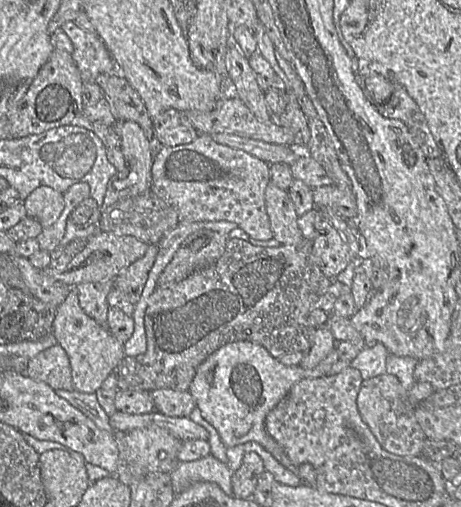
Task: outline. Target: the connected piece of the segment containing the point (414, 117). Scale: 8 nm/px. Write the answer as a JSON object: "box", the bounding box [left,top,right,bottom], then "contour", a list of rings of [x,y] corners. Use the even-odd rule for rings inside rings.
{"box":[356,59,443,159],"contour":[[[357,59],[356,62],[359,62],[359,84],[378,112],[385,118],[404,122],[427,159],[443,158],[442,149],[433,137],[424,114],[407,90],[397,86],[387,100],[376,100],[368,87],[368,79],[375,74],[369,69],[369,63],[366,60]]]}

